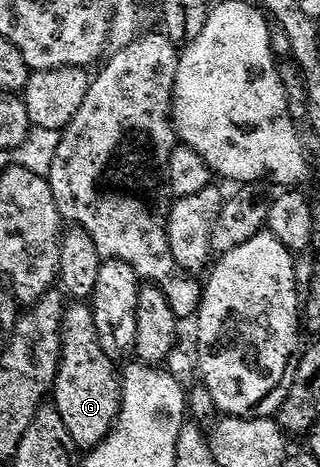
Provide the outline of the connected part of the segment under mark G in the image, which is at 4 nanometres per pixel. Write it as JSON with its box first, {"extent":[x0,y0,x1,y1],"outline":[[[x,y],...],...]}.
{"extent":[50,300,122,448],"outline":[[[80,300],[65,305],[62,330],[60,368],[56,371],[50,398],[62,416],[74,446],[91,448],[99,445],[116,425],[116,418],[120,415],[122,374],[112,358],[102,352],[102,344],[98,344],[98,328],[94,324],[91,305]]]}

